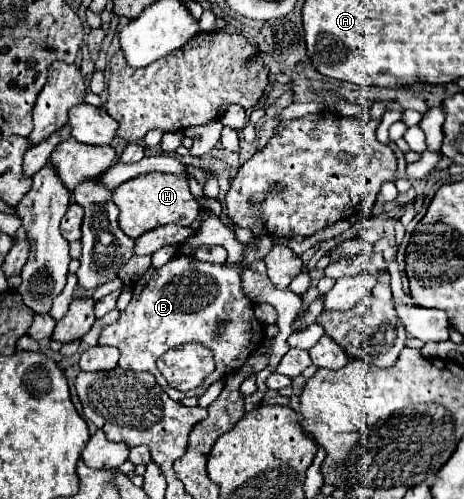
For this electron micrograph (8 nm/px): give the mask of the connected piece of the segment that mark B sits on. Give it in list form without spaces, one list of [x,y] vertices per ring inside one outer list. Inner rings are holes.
[[[267,234],[255,236],[255,244],[243,246],[243,260],[237,264],[209,264],[199,260],[189,260],[189,256],[177,254],[173,256],[165,266],[161,268],[149,268],[149,272],[139,278],[133,286],[133,298],[129,306],[121,312],[121,318],[105,326],[99,344],[101,346],[115,346],[121,352],[121,368],[131,370],[145,370],[151,372],[161,386],[165,386],[165,392],[173,400],[181,400],[185,396],[201,396],[205,390],[241,368],[241,364],[247,360],[249,354],[253,354],[265,340],[265,326],[255,318],[253,302],[241,288],[241,274],[245,268],[249,268],[257,260],[265,260],[265,256],[273,248],[273,240]],[[219,322],[227,322],[221,336],[213,336],[213,330]],[[181,342],[199,342],[207,348],[211,348],[217,370],[195,390],[181,392],[173,386],[167,386],[165,380],[161,380],[159,370],[155,366],[155,360],[167,352],[169,348],[179,346]]]

